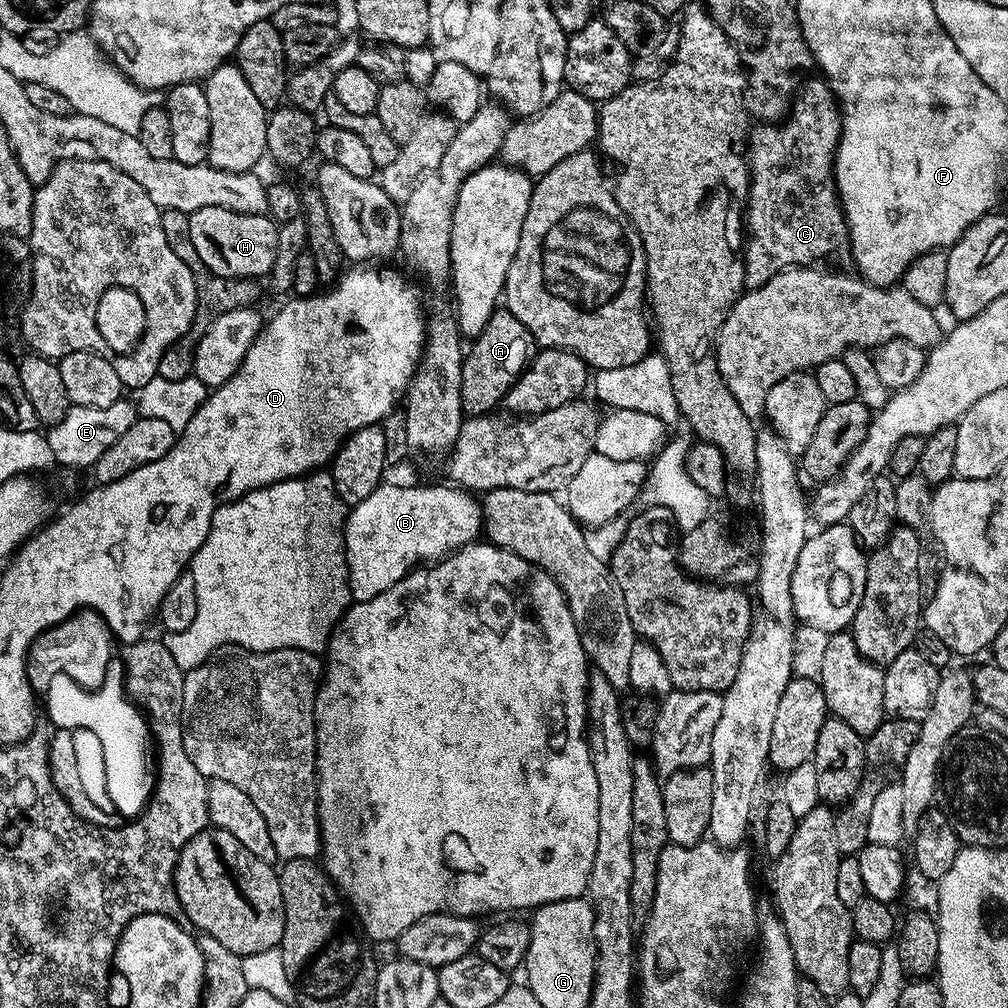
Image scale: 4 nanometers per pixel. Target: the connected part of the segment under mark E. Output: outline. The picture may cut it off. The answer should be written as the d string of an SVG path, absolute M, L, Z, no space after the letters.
M121 398L114 402L114 406L102 406L101 408L91 408L90 406L72 406L69 407L66 418L62 422L51 425L47 429L46 439L50 446L50 454L57 465L65 464L65 469L84 470L91 469L92 465L102 458L105 450L110 450L130 426L138 419L137 405L128 398Z

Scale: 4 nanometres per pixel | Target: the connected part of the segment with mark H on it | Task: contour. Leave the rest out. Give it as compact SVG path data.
M202 206L189 215L190 242L205 266L220 276L264 278L274 266L278 246L278 224L268 214L226 210L222 206Z

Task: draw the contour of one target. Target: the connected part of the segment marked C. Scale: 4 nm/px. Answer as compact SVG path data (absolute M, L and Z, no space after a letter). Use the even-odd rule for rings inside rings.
M809 79L793 99L791 111L779 122L760 122L748 133L748 203L746 205L746 243L744 245L744 283L757 288L786 268L812 266L832 259L836 266L852 264L852 243L840 195L836 193L834 165L840 141L840 104L827 80Z

